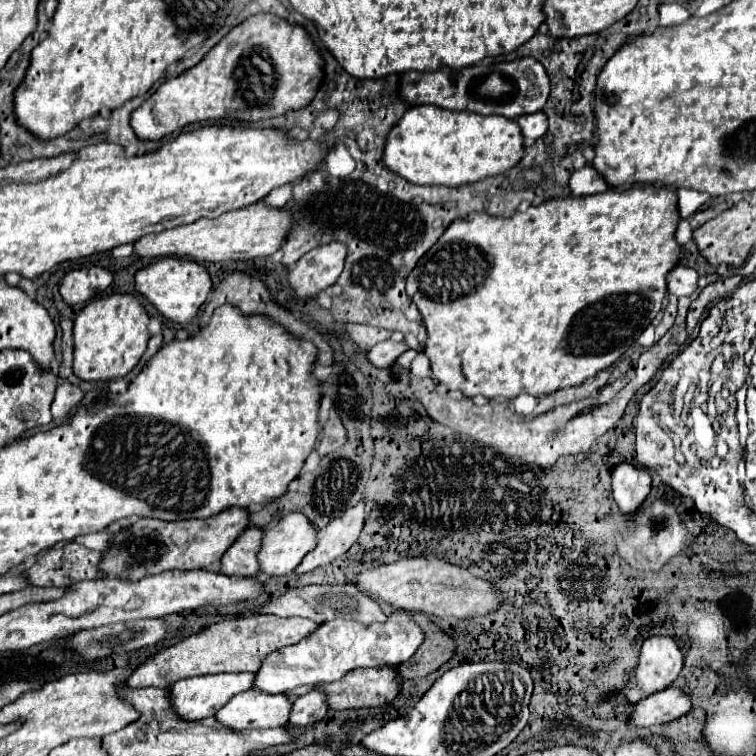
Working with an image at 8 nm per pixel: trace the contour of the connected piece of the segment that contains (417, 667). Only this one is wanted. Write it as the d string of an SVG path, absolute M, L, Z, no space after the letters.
M415 613L413 619L423 629L425 639L423 639L419 651L415 651L415 655L407 663L401 663L397 667L399 679L417 679L417 677L425 677L433 671L437 671L443 663L449 661L449 657L455 649L451 637L445 635L427 615Z

